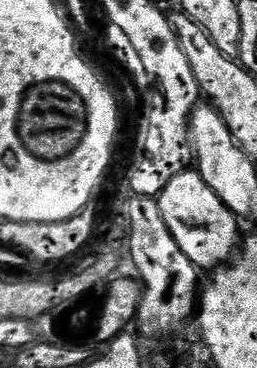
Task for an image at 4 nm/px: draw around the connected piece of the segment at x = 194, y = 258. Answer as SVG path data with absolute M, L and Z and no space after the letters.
M186 168L182 174L175 176L156 200L159 212L163 212L163 221L167 228L171 228L171 236L175 236L175 244L183 248L187 260L194 262L198 271L216 271L234 257L239 246L239 219L230 212L227 204L223 204L223 200L219 200L219 196L215 196L215 192L211 192L211 188L207 188L207 180L203 180L196 169Z

